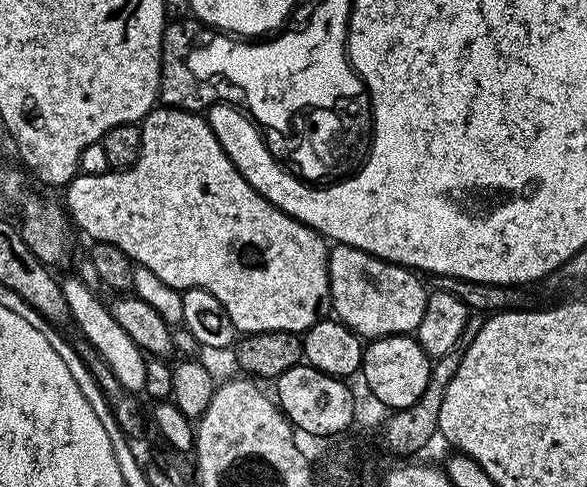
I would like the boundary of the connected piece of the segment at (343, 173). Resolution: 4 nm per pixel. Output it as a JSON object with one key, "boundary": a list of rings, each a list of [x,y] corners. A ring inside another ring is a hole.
{"boundary":[[[371,103],[320,104],[310,112],[310,132],[300,126],[292,134],[290,150],[280,163],[305,182],[335,182],[347,178],[355,173],[368,155],[371,118]]]}

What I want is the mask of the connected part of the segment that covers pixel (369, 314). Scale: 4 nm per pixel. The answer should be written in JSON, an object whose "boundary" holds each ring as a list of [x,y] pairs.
{"boundary":[[[333,243],[328,249],[328,277],[335,319],[361,338],[415,333],[422,314],[426,314],[429,289],[413,269],[402,264],[380,260],[349,244]]]}

